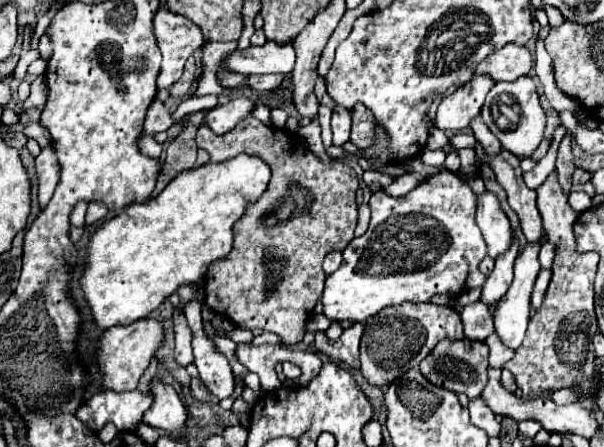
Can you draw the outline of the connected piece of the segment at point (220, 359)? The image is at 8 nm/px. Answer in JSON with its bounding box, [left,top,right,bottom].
[184,301,234,397]

